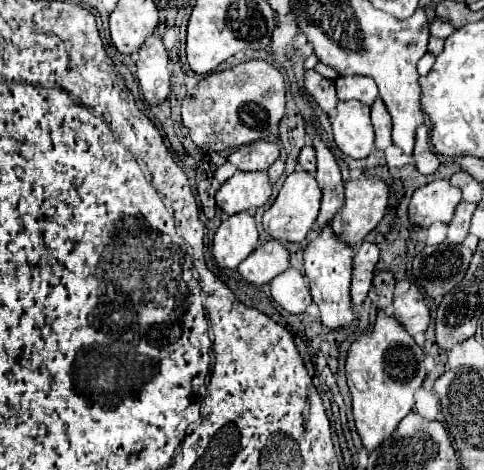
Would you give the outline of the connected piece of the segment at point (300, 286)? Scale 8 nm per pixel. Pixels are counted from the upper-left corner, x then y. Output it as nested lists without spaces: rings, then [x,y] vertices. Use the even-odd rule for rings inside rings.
[[[292,266],[274,278],[270,282],[270,288],[272,288],[272,298],[286,312],[302,314],[312,304],[312,294],[304,276]]]

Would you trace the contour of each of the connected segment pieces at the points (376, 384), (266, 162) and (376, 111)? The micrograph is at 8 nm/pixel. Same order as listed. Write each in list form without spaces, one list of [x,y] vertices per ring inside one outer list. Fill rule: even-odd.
[[[378,310],[372,328],[364,330],[350,346],[346,356],[346,382],[352,392],[356,430],[368,452],[386,440],[398,422],[414,408],[414,392],[422,386],[426,376],[422,356],[422,348],[406,332],[404,324],[382,310]]]
[[[254,142],[248,146],[238,148],[228,156],[232,164],[238,166],[238,170],[250,172],[250,170],[268,170],[280,156],[280,148],[274,142]]]
[[[380,96],[372,104],[372,124],[374,124],[374,132],[376,132],[376,148],[386,150],[392,144],[392,138],[390,138],[392,122],[390,122],[390,114]]]

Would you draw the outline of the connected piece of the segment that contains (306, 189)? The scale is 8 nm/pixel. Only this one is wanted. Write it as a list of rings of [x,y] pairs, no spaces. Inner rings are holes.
[[[304,170],[292,172],[286,178],[284,186],[280,188],[274,204],[264,212],[264,218],[262,218],[264,230],[274,240],[280,240],[280,242],[302,242],[306,238],[306,232],[312,228],[312,224],[318,216],[320,198],[322,198],[322,192],[320,192],[320,186],[318,186],[314,176],[310,176]]]

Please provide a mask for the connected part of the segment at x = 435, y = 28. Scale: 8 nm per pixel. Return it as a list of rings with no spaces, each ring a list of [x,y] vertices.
[[[434,16],[432,24],[430,24],[430,34],[438,36],[438,38],[448,38],[454,30],[456,30],[456,26],[452,22],[444,22],[438,16]]]

